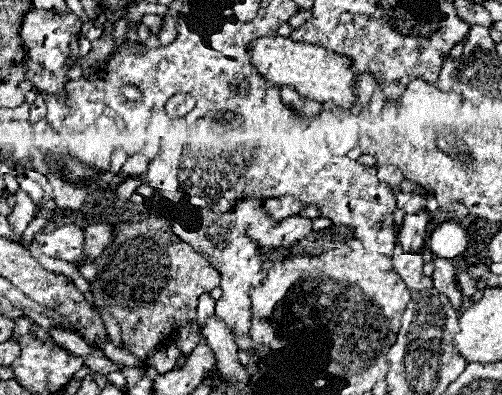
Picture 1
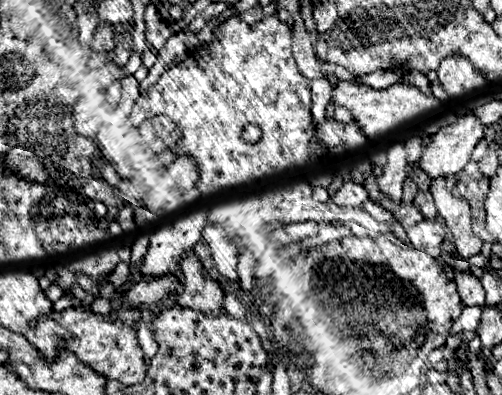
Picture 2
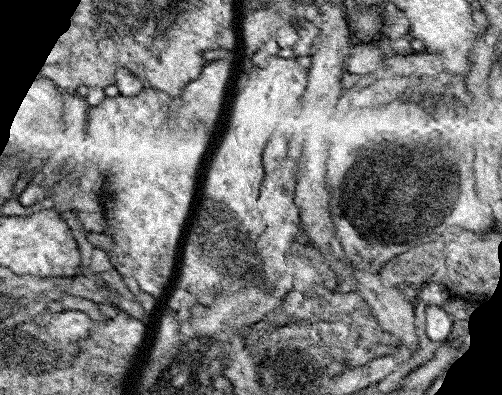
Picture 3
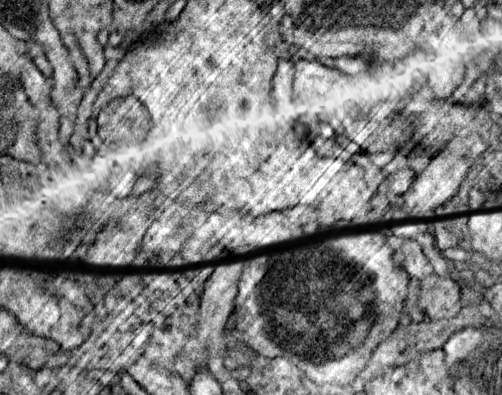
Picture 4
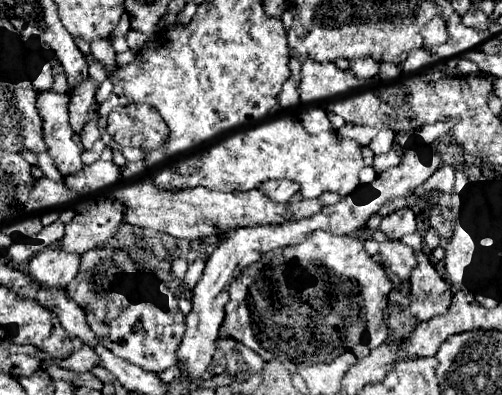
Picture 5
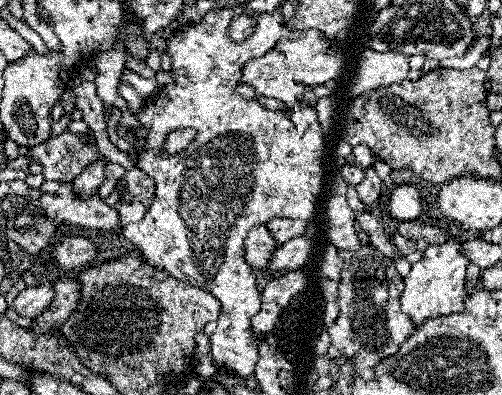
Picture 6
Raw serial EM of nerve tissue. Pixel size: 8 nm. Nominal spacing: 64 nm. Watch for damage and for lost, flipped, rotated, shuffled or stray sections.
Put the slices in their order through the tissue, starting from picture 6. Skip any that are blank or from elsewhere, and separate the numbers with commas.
6, 1, 3, 5, 4, 2

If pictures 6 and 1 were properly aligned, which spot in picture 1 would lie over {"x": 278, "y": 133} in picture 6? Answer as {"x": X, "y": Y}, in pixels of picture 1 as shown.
{"x": 271, "y": 117}

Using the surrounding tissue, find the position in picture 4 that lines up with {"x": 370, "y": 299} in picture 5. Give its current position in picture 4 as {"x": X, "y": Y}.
{"x": 379, "y": 293}

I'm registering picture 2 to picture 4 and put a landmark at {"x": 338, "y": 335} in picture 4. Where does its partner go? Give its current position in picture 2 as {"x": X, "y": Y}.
{"x": 388, "y": 355}

